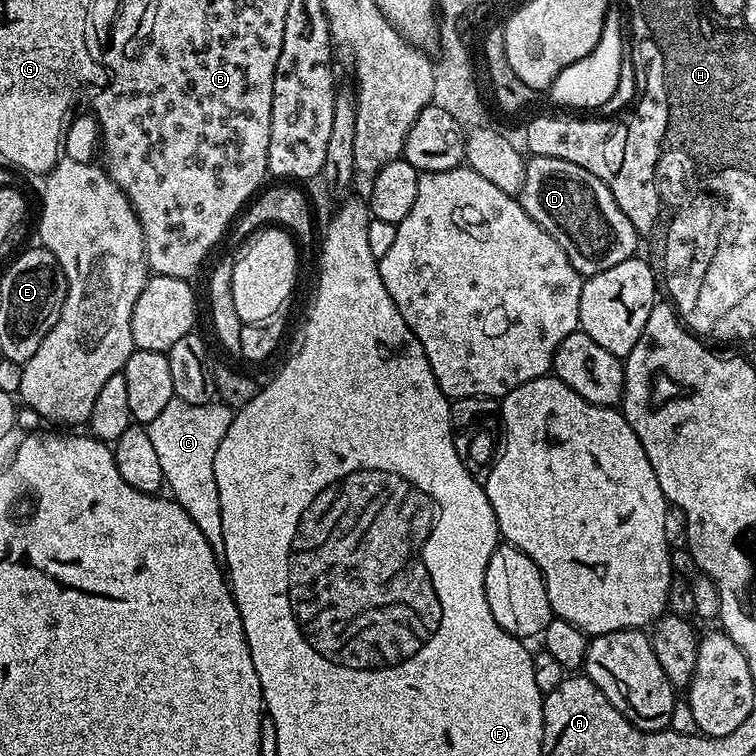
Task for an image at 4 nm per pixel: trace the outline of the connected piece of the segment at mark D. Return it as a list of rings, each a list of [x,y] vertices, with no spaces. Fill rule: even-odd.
[[[529,155],[518,199],[526,214],[566,250],[574,270],[578,270],[581,277],[610,270],[610,266],[618,266],[618,262],[626,262],[637,255],[636,228],[630,218],[622,214],[622,206],[614,202],[614,194],[610,194],[606,182],[594,178],[590,170],[582,170],[582,166],[574,162]]]

